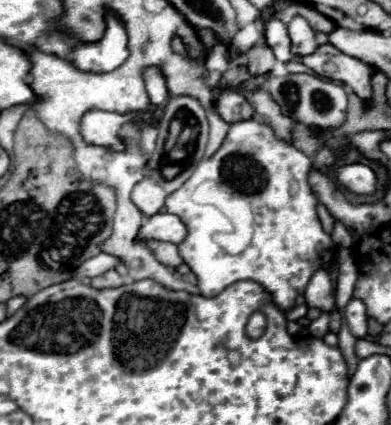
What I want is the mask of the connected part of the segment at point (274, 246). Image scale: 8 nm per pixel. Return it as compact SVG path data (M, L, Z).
M242 120L230 126L220 150L202 160L194 174L166 198L166 210L178 214L188 226L188 236L178 250L190 270L198 276L202 296L218 296L226 286L238 280L254 280L274 296L274 302L282 310L288 310L296 304L312 274L318 268L330 268L336 244L330 234L322 230L316 212L318 200L308 184L310 168L312 160L292 144L278 140L266 124Z

